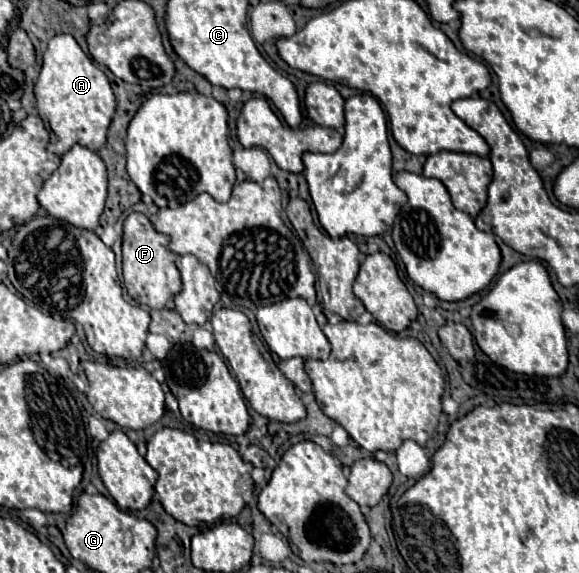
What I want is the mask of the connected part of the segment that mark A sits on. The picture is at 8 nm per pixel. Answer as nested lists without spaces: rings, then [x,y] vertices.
[[[54,35],[44,53],[36,83],[38,115],[48,133],[48,151],[62,157],[74,143],[98,151],[106,143],[106,131],[114,117],[116,99],[106,73],[80,49],[72,35]]]

